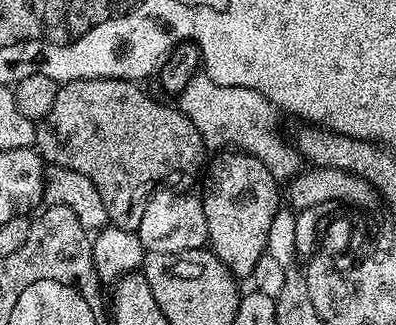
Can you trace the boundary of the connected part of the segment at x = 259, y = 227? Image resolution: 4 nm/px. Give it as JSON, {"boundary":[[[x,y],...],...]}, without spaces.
{"boundary":[[[232,150],[217,153],[209,168],[207,165],[202,183],[204,188],[200,194],[207,222],[209,247],[220,262],[223,262],[233,275],[238,278],[250,275],[257,266],[261,256],[267,251],[267,238],[274,216],[282,206],[282,190],[278,179],[256,157],[241,154]]]}

